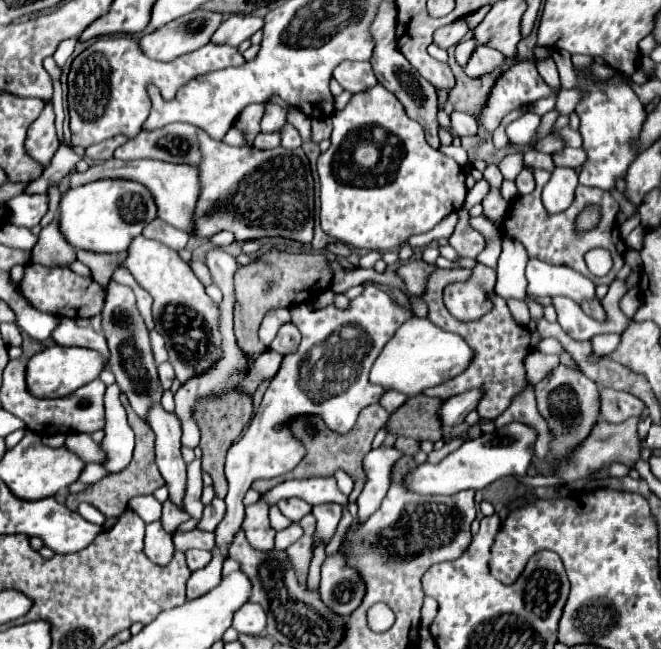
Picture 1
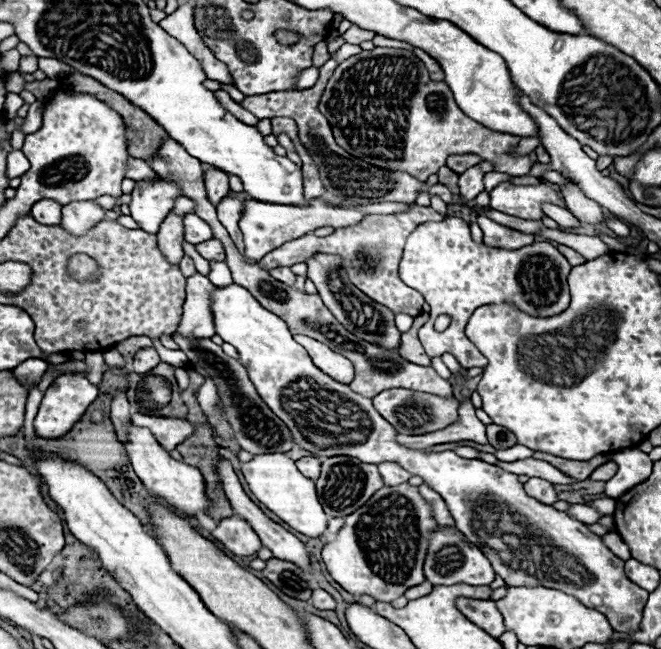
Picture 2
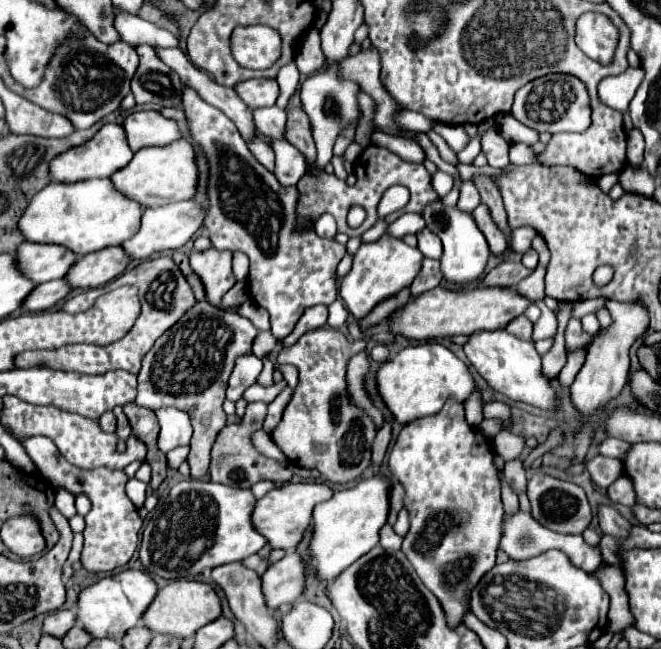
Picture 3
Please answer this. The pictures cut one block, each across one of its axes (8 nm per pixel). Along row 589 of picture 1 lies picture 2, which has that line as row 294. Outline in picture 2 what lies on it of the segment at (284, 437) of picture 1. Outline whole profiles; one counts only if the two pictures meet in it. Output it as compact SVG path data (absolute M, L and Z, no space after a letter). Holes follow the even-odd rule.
M194 274L188 278L184 316L178 326L180 334L188 334L194 338L212 338L216 334L212 314L214 290L216 286L202 274Z

